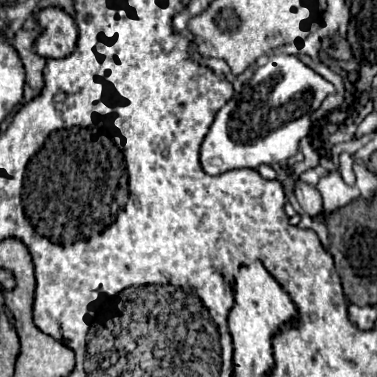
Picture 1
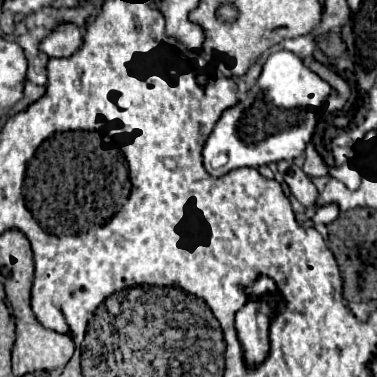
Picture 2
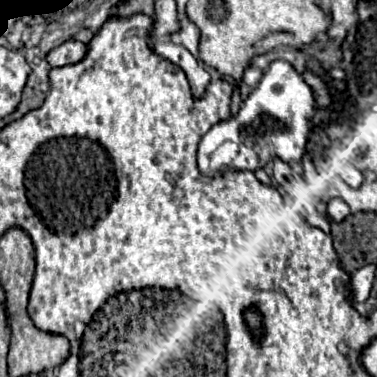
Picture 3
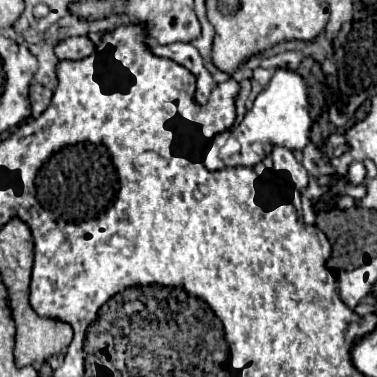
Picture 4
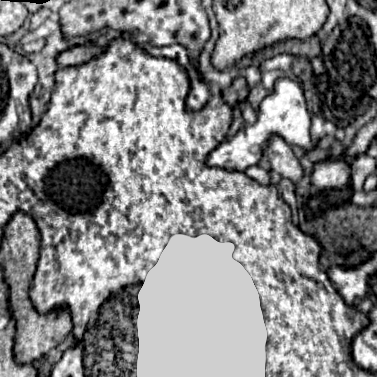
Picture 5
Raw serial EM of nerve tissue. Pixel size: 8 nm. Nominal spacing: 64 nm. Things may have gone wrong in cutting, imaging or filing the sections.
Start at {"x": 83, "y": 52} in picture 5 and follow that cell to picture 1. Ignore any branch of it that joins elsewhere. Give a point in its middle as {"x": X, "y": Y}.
{"x": 58, "y": 39}

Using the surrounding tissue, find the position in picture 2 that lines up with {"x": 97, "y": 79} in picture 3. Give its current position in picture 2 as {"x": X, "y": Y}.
{"x": 102, "y": 75}

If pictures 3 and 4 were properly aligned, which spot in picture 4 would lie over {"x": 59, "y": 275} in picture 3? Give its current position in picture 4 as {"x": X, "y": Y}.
{"x": 60, "y": 270}

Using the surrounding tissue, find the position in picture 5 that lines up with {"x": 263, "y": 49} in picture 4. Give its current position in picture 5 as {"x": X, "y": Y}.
{"x": 263, "y": 46}

